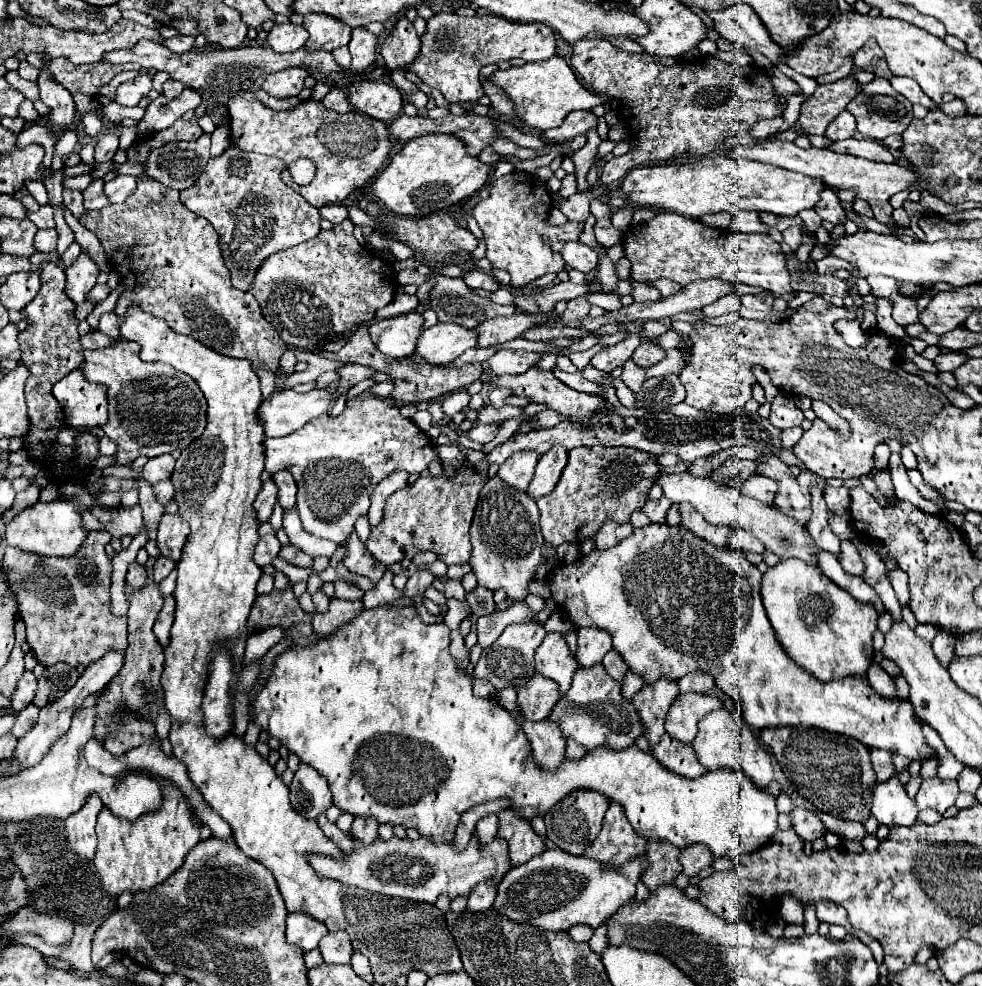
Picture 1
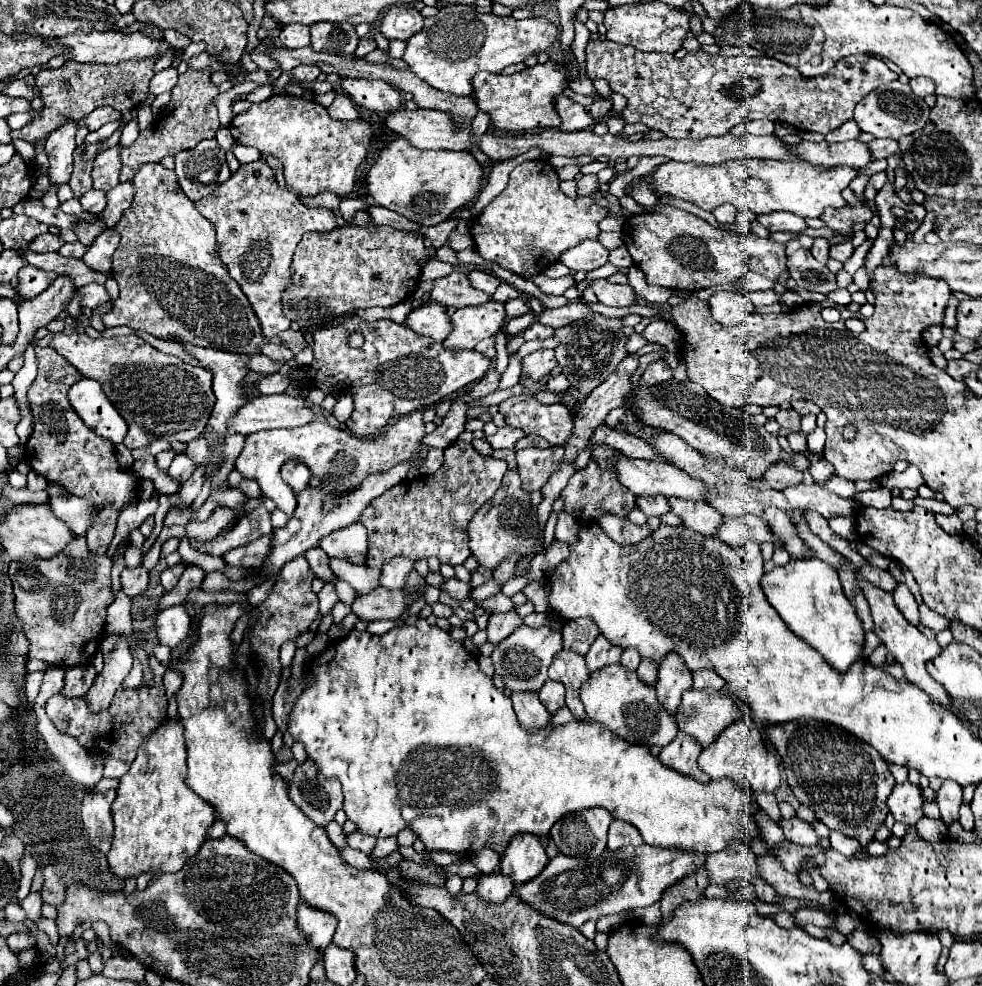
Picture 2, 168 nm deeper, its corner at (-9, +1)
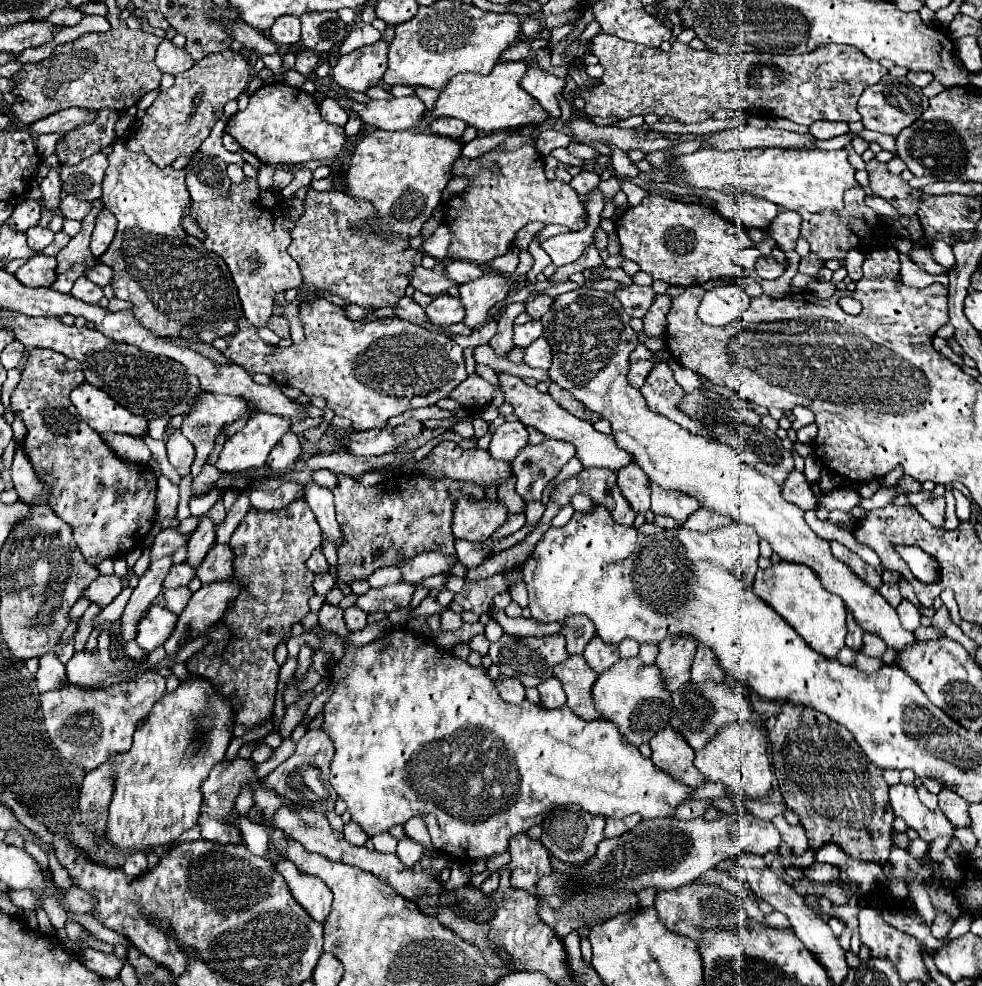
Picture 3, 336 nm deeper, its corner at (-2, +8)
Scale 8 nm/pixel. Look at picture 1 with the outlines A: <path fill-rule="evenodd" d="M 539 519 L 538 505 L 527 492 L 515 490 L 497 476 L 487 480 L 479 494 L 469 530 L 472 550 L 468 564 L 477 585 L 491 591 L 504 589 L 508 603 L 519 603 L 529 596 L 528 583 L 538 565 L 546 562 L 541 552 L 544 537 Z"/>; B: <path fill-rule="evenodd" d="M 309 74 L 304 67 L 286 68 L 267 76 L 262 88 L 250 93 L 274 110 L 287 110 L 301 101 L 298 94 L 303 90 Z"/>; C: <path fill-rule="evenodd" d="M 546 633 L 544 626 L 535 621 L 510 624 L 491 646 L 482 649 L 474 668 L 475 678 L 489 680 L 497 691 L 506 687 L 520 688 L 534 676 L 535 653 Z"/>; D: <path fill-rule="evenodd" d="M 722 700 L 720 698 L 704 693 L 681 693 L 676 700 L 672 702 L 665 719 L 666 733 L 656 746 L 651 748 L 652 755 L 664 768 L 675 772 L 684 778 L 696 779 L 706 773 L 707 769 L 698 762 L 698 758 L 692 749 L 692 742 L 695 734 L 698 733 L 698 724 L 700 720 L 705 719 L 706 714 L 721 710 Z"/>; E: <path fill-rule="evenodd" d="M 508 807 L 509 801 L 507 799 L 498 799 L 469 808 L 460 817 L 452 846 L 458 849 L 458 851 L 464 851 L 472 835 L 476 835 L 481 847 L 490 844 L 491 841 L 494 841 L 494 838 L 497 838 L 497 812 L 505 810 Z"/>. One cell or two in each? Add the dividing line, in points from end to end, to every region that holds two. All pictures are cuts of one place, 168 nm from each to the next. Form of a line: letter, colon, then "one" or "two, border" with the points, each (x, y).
A: one
B: two, border (261, 89), (275, 97), (297, 96)
C: one
D: two, border (666, 733), (679, 739), (691, 745)
E: two, border (496, 815), (494, 813), (484, 815), (475, 824), (473, 834)

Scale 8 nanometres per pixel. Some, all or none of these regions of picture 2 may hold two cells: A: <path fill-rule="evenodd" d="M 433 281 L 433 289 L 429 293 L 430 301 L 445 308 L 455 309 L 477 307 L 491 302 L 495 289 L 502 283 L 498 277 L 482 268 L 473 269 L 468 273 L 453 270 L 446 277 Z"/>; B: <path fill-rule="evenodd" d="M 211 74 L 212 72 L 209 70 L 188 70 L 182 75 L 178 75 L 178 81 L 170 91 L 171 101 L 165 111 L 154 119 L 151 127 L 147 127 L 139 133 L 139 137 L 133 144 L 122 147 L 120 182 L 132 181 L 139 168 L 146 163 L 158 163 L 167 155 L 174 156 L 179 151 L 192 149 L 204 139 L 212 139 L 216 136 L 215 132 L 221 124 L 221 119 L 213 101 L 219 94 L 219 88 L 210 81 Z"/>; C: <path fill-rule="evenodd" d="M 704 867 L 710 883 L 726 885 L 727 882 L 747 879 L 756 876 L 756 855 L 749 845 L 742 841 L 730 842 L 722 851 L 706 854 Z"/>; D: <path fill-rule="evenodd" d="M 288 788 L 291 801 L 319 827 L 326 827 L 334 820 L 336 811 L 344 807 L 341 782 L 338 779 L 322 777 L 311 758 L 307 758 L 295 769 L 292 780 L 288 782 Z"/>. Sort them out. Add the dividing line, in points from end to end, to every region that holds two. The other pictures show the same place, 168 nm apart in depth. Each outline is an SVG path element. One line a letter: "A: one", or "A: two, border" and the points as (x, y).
A: two, border (468, 273), (466, 276), (476, 288), (484, 290), (491, 295)
B: one
C: one
D: one

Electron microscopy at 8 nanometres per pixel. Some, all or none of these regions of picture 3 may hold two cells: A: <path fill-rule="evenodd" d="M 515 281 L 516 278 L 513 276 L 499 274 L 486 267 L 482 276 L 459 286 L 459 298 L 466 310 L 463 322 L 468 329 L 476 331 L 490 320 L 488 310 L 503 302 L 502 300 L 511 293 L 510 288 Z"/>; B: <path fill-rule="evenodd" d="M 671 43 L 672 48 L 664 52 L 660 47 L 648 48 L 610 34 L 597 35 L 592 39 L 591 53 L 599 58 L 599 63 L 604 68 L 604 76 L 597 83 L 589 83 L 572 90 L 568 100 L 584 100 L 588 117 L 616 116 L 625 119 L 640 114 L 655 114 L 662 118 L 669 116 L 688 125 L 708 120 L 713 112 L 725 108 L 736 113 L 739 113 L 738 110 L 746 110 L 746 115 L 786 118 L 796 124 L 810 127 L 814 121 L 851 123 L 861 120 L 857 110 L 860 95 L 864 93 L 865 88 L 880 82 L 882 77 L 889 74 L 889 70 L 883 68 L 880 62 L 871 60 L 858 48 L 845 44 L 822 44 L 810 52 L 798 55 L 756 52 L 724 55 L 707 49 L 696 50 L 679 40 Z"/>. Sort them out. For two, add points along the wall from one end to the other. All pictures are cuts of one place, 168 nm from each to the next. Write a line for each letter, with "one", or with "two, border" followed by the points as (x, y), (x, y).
A: one
B: one

